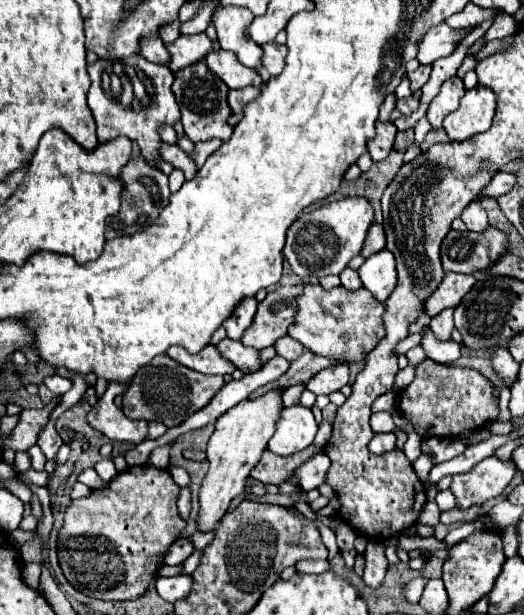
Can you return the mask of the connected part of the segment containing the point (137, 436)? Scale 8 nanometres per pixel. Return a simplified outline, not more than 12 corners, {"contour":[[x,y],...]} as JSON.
{"contour":[[111,382],[87,414],[109,440],[139,444],[147,422],[129,420],[113,398],[129,382]]}

